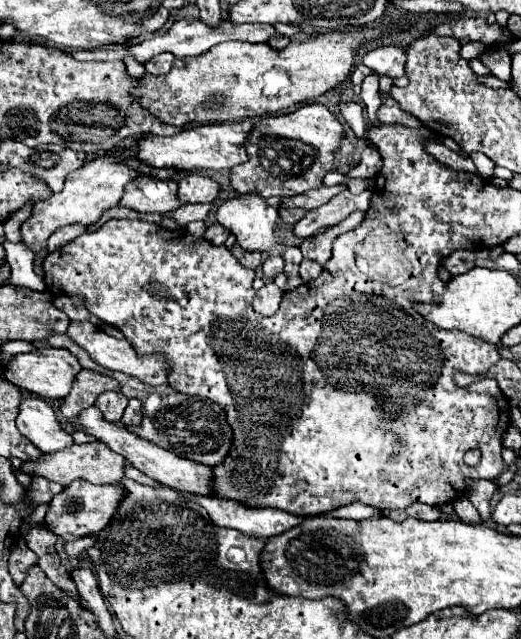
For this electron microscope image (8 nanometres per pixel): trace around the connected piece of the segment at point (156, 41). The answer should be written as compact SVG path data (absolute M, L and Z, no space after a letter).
M177 20L171 30L167 32L161 32L161 34L155 34L151 36L149 40L141 42L141 44L135 44L135 46L120 46L118 48L108 48L102 46L99 48L93 48L89 50L76 50L72 51L70 54L75 59L80 61L97 61L97 62L106 62L114 60L123 60L127 56L135 58L139 64L147 64L153 56L161 54L161 52L173 52L177 58L187 58L187 56L199 56L203 52L207 52L211 46L215 44L221 44L221 42L229 42L229 40L241 40L241 42L253 42L253 44L259 44L259 42L269 42L269 38L277 36L279 32L275 30L275 26L271 24L233 24L231 20L223 20L219 24L219 28L211 30L209 26L205 26L203 22L199 20Z

